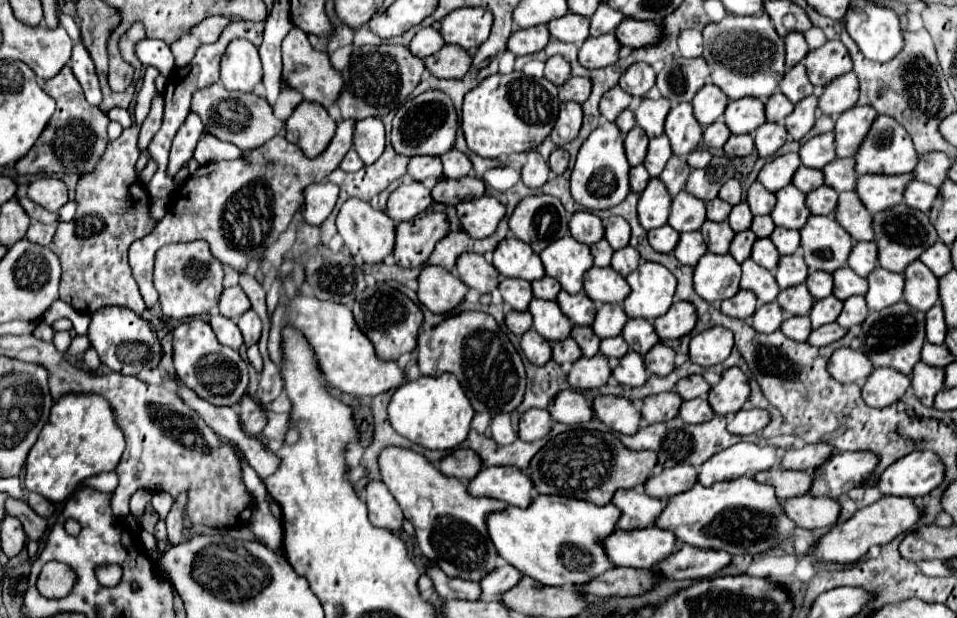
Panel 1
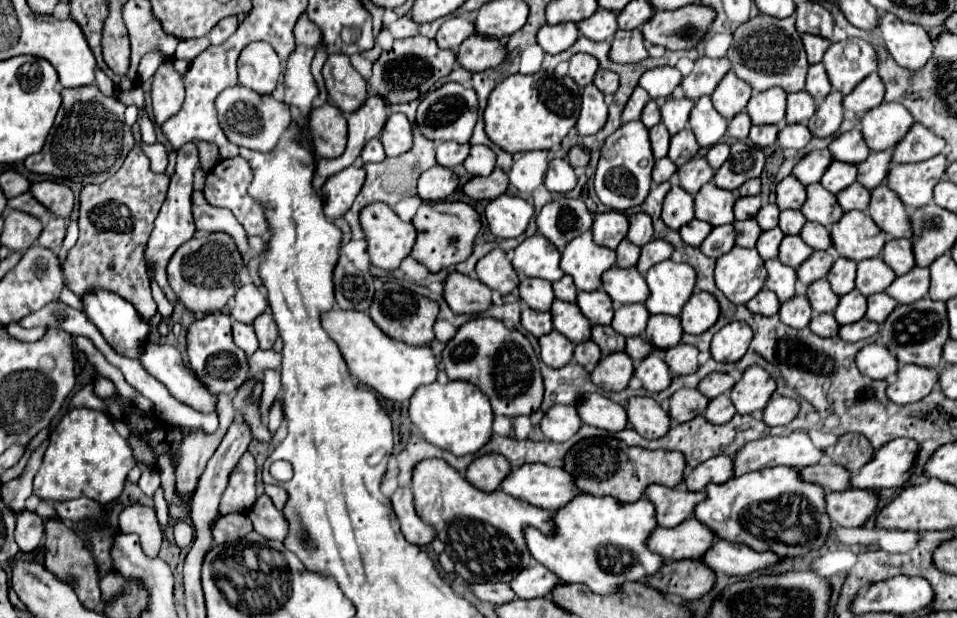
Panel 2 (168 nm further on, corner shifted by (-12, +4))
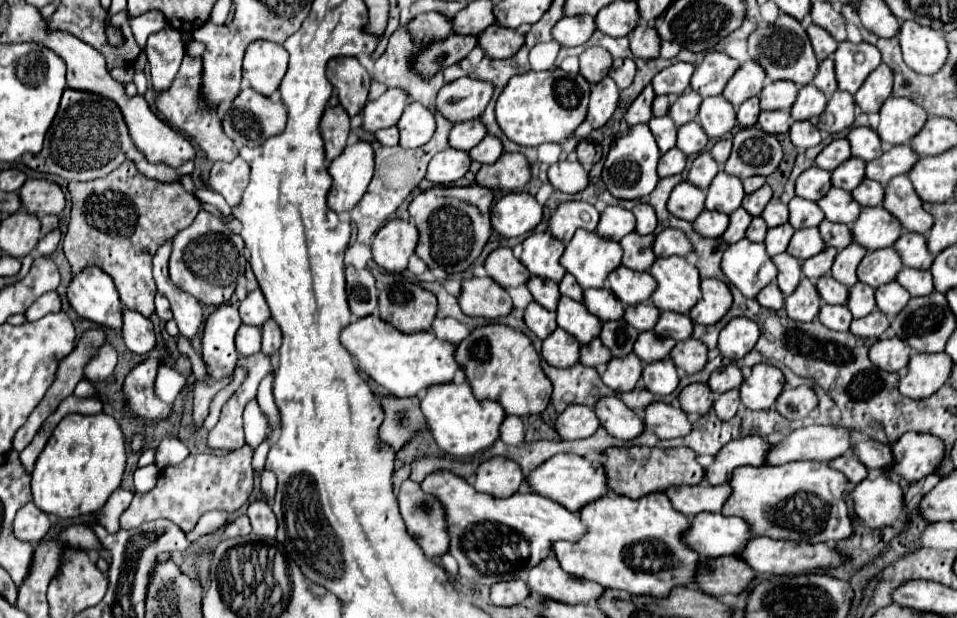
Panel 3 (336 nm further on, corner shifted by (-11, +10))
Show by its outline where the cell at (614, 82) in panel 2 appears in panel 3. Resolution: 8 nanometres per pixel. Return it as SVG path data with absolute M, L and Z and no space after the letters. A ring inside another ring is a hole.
M613 59L613 65L609 69L609 77L617 83L619 89L629 87L633 77L635 77L635 63L633 63L633 59Z

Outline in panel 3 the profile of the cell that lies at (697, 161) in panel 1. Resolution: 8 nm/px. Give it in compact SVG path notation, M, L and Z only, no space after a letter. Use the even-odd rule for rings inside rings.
M729 137L719 139L719 141L713 145L713 149L711 149L711 155L713 155L713 159L715 159L719 165L723 165L723 163L727 161L729 153L731 153L731 139L729 139Z

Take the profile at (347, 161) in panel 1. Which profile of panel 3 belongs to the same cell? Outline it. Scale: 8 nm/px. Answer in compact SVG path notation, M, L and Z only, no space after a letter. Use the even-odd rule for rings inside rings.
M387 127L381 131L375 131L375 141L383 147L393 147L399 143L399 131L397 127Z

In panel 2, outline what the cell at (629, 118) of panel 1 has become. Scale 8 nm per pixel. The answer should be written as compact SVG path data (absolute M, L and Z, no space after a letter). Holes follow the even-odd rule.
M648 101L648 105L644 107L644 113L642 113L640 121L642 121L648 129L662 121L662 117L660 117L660 107L658 107L658 103L656 103L656 101Z

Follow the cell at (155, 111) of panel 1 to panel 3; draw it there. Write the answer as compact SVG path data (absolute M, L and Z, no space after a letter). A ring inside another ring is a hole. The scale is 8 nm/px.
M165 27L159 33L153 33L147 39L145 53L149 59L149 67L151 67L151 83L153 83L155 93L159 95L167 91L167 87L171 87L179 71L181 59L185 55L181 33L175 31L173 27Z

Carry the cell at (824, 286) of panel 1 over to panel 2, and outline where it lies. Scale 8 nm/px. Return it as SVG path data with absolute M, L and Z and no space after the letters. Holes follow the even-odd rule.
M838 257L828 273L828 283L836 295L846 295L854 289L856 277L856 261L848 261L846 257Z

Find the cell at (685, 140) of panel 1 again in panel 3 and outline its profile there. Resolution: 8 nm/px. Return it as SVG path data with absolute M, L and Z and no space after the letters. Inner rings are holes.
M705 97L697 121L709 137L721 139L735 127L735 109L723 97Z

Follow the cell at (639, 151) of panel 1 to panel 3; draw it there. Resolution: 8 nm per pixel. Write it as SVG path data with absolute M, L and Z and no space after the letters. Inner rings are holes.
M665 115L665 117L653 117L649 121L649 129L661 149L661 153L665 153L667 149L673 149L675 147L675 141L677 141L677 127L675 123Z

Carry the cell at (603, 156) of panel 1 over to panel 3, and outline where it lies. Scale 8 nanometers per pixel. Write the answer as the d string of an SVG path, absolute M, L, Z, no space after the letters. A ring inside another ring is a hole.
M639 123L639 125L629 127L629 131L625 135L617 137L609 147L609 153L607 153L607 159L603 165L603 173L601 173L601 179L607 187L607 191L617 199L637 199L639 201L639 199L647 197L659 181L657 171L655 171L659 157L661 157L661 153L653 139L653 133L649 131L649 125Z

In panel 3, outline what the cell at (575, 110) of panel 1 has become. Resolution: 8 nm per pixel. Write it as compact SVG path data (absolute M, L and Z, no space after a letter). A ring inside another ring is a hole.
M605 77L599 83L595 83L591 87L587 121L593 127L603 127L611 119L611 115L617 107L617 99L619 99L619 89L611 77Z

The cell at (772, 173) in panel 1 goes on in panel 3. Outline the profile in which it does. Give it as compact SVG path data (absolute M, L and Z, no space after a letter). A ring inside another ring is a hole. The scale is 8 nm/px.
M835 139L815 157L815 165L825 171L833 171L837 165L841 165L849 157L851 157L851 147L847 139Z

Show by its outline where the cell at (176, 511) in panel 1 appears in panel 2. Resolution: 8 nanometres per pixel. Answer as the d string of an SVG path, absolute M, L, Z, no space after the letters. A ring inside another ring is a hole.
M220 417L220 427L216 433L192 432L180 441L178 463L176 463L176 489L184 495L190 495L198 487L198 479L204 473L204 467L222 437L226 435L234 417Z

